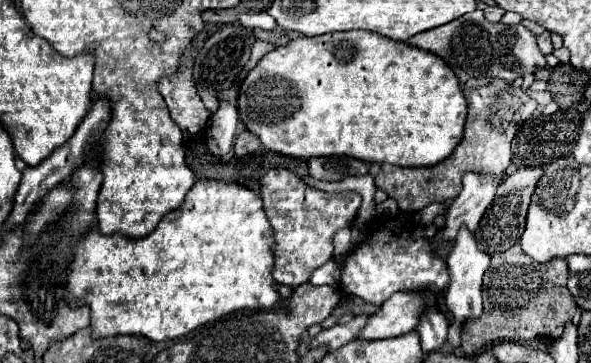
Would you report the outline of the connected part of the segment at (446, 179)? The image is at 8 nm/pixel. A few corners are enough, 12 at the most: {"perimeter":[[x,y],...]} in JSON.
{"perimeter":[[494,79],[462,89],[462,141],[432,167],[384,163],[376,187],[402,211],[456,199],[466,171],[504,175],[538,107]]}

